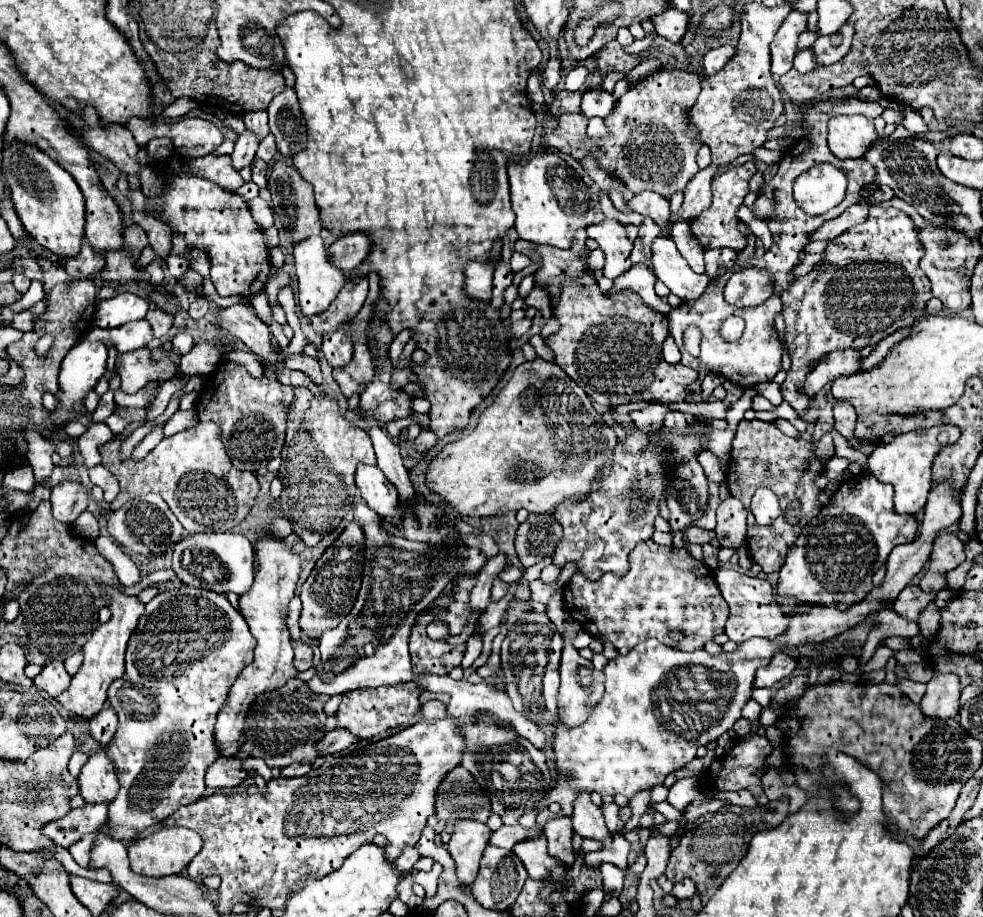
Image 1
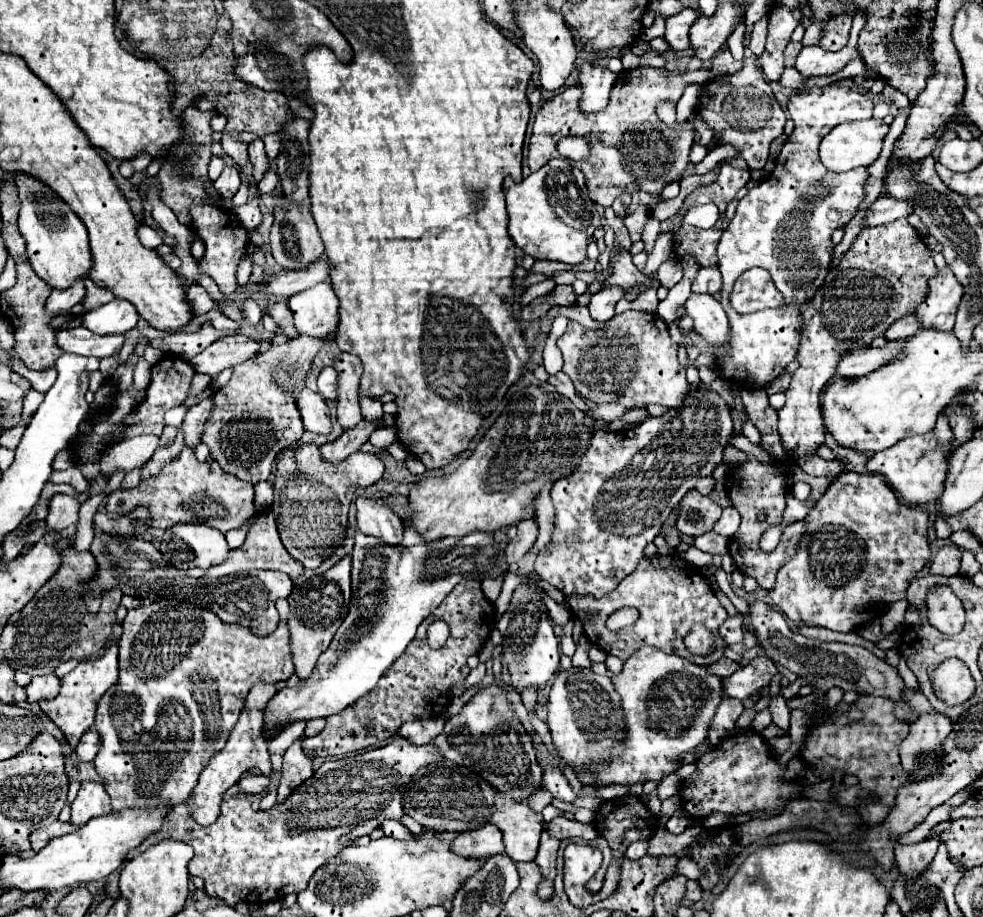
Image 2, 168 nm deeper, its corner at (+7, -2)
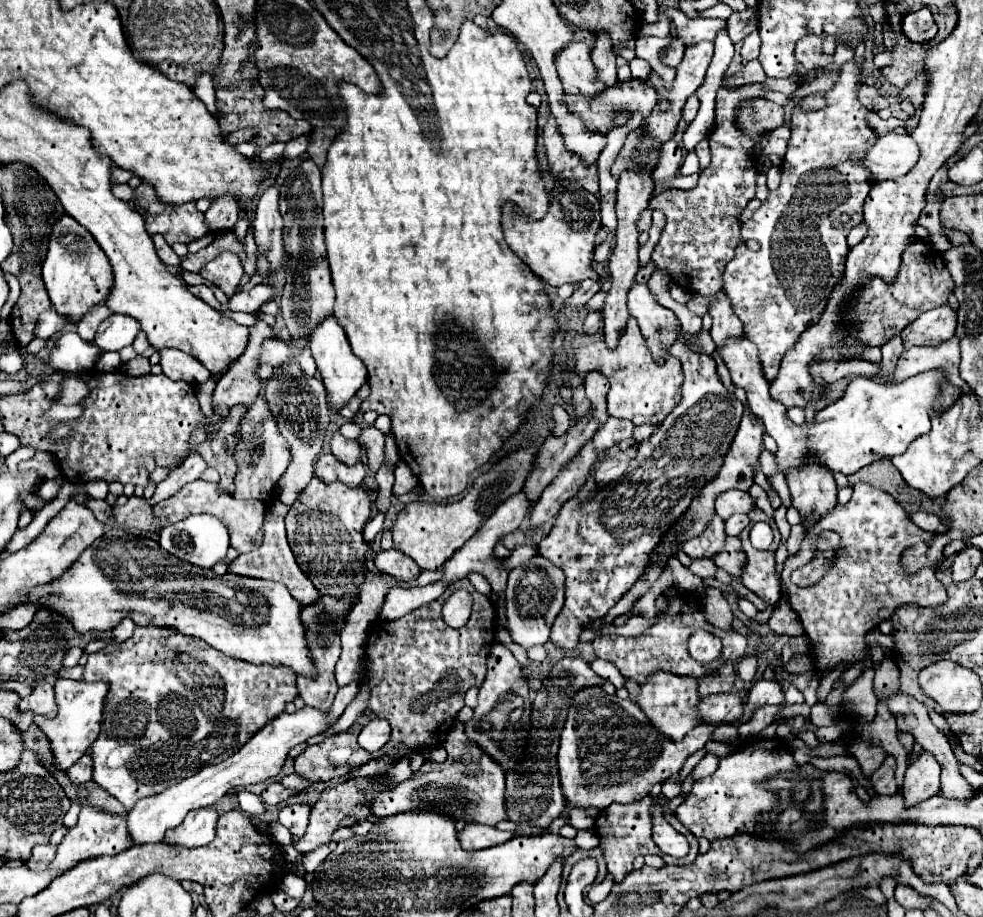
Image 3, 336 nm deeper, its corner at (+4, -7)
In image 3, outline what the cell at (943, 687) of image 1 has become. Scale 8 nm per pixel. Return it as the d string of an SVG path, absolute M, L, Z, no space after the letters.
M922 749L920 755L908 763L906 781L902 787L906 807L912 807L940 793L940 771L942 765L926 749Z

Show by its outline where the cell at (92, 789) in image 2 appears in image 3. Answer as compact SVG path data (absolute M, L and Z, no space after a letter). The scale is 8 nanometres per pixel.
M86 801L82 805L82 811L80 811L76 827L72 827L64 835L62 843L58 845L56 859L50 865L58 867L62 871L68 871L70 867L74 867L82 859L100 857L100 855L116 855L116 853L128 849L130 845L132 843L130 843L130 837L126 833L126 821L124 821L124 817L116 815L116 813L108 813L108 811L98 811L98 807L94 807L92 803Z

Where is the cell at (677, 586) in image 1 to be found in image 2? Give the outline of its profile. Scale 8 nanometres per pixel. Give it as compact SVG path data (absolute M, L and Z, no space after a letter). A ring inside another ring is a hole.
M657 554L653 558L645 556L643 562L639 562L639 568L633 574L629 574L627 578L623 578L623 582L619 582L619 586L605 598L601 598L601 600L591 598L591 596L571 598L569 606L573 610L573 616L583 622L583 630L585 630L585 636L589 638L589 642L621 660L627 660L641 646L655 646L667 654L683 656L697 666L709 666L709 664L717 662L719 658L723 658L723 648L727 646L719 638L719 626L723 624L723 620L727 620L727 610L717 600L705 574L699 568L687 564L677 554L671 554L671 556ZM621 606L635 606L639 610L639 620L631 626L611 632L611 630L607 630L605 620L613 612L617 612ZM695 622L703 622L715 634L715 652L709 656L703 656L703 658L687 652L687 648L683 644L685 634L689 632L689 628Z

